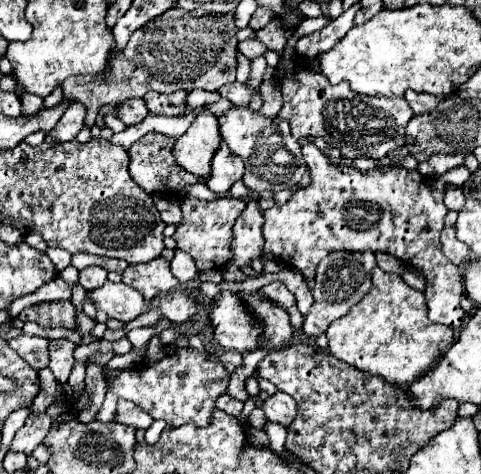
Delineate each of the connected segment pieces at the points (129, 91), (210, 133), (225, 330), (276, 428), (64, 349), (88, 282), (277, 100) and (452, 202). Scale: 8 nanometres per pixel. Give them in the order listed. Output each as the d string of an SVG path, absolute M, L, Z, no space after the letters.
M168 10L160 18L150 20L132 40L126 44L122 54L112 60L112 72L108 78L102 76L70 76L64 88L64 100L82 102L88 110L86 124L94 126L100 106L112 102L122 104L130 98L142 98L146 92L156 90L160 94L172 94L176 90L220 90L224 84L234 82L236 76L236 54L238 54L238 26L234 12L228 14L194 14L184 10Z
M200 112L190 128L176 138L172 154L184 170L192 172L196 178L206 180L210 176L210 160L218 144L218 118L210 112Z
M228 290L220 292L212 300L208 308L208 316L210 316L214 340L220 346L228 350L236 350L240 354L248 350L256 350L256 340L262 332L262 326L260 322L254 322L254 318L240 304L236 294Z
M268 421L264 426L264 431L268 435L269 448L276 452L276 454L282 454L286 452L285 443L287 437L287 429L281 424Z
M70 340L50 342L50 370L54 372L54 376L60 384L64 384L68 380L70 370L74 366L74 358L72 358L74 348L76 348L76 344Z
M92 266L92 268L84 268L80 272L80 284L86 288L86 290L94 290L94 288L100 288L106 280L106 270L104 268L98 268L98 266Z
M274 80L263 81L259 88L263 105L259 112L267 118L276 118L283 106L280 86Z
M448 186L444 193L444 204L448 210L460 210L465 204L465 196L461 187Z

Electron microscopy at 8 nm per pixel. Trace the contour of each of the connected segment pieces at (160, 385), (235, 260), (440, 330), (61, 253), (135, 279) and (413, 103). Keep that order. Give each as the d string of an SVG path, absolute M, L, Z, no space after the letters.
M180 348L174 356L164 356L158 362L152 362L152 364L146 364L146 366L120 370L118 376L108 378L106 400L104 400L102 408L96 412L96 420L104 422L104 424L114 422L118 400L130 400L138 408L148 412L152 418L166 420L168 426L172 426L172 428L178 428L178 426L188 424L188 422L192 422L196 426L208 426L208 424L212 424L212 412L216 410L216 400L222 394L226 394L228 382L230 382L230 374L226 372L226 368L222 366L222 362L218 358L210 356L208 352L196 352L194 348Z
M252 198L246 202L244 212L238 216L234 224L232 236L232 260L224 264L222 278L226 282L244 282L248 276L242 272L242 266L250 266L254 258L262 256L264 238L262 238L262 212L258 208L258 200Z
M376 268L372 272L372 290L326 330L328 350L338 360L372 376L380 376L388 384L412 384L434 366L436 358L440 358L454 340L454 330L430 322L426 312L422 292L410 288L398 274Z
M48 248L48 250L46 250L46 256L54 260L58 272L62 272L62 270L70 264L70 258L72 258L66 250L60 250L60 248Z
M164 258L152 260L148 264L128 266L122 274L122 282L142 292L146 302L150 302L160 292L174 292L180 284L170 272L170 262Z
M406 90L404 94L406 102L410 104L412 112L414 114L424 114L424 112L432 112L432 108L436 108L436 104L444 98L438 98L438 96L432 96L432 94L426 94L426 92L414 92L414 90Z

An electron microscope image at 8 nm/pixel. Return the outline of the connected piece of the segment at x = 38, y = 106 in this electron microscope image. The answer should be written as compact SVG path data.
M25 92L22 97L22 116L27 116L28 114L35 114L43 108L43 99L40 97Z

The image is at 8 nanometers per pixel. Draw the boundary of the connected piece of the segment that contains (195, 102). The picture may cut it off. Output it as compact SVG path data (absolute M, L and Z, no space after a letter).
M196 90L196 92L188 94L186 106L188 106L188 112L190 112L196 106L210 106L218 100L220 100L220 92L200 92L200 90Z

